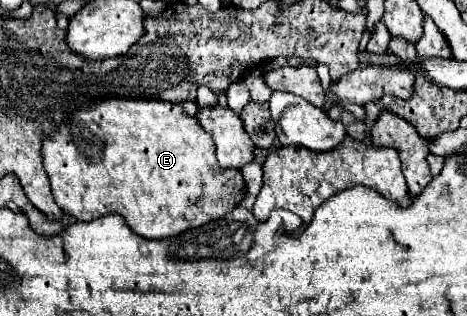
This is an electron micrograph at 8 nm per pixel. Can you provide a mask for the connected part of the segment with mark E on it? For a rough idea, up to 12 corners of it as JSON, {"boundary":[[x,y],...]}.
{"boundary":[[106,99],[44,141],[56,205],[146,239],[246,195],[180,105]]}

